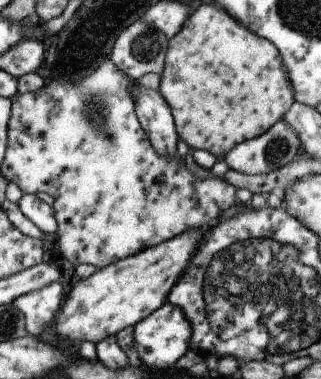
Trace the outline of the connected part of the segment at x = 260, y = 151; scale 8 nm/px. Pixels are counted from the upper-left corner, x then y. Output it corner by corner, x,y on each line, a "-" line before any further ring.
283,120
277,121
258,137
241,141
222,156
233,172
246,175
277,171
296,159
299,139

